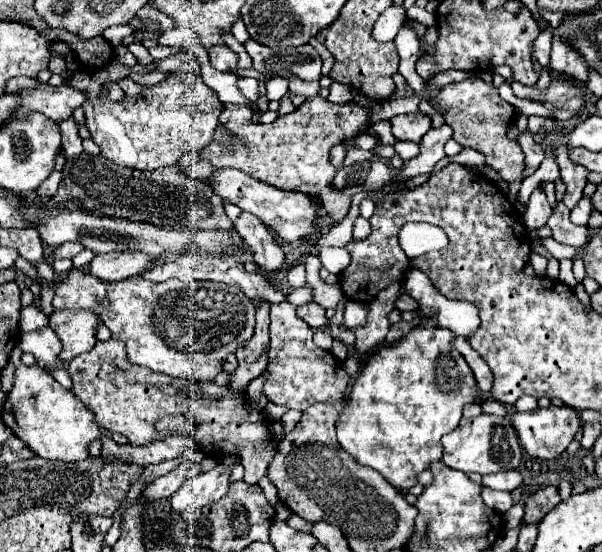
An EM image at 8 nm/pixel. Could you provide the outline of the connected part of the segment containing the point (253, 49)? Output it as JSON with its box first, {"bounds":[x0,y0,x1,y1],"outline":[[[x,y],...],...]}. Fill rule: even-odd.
{"bounds":[244,40,322,80],"outline":[[[246,40],[244,44],[248,56],[252,58],[252,66],[258,72],[270,74],[270,76],[298,76],[302,80],[318,80],[322,60],[314,52],[310,44],[298,46],[298,48],[284,48],[284,50],[270,50],[256,40]]]}

